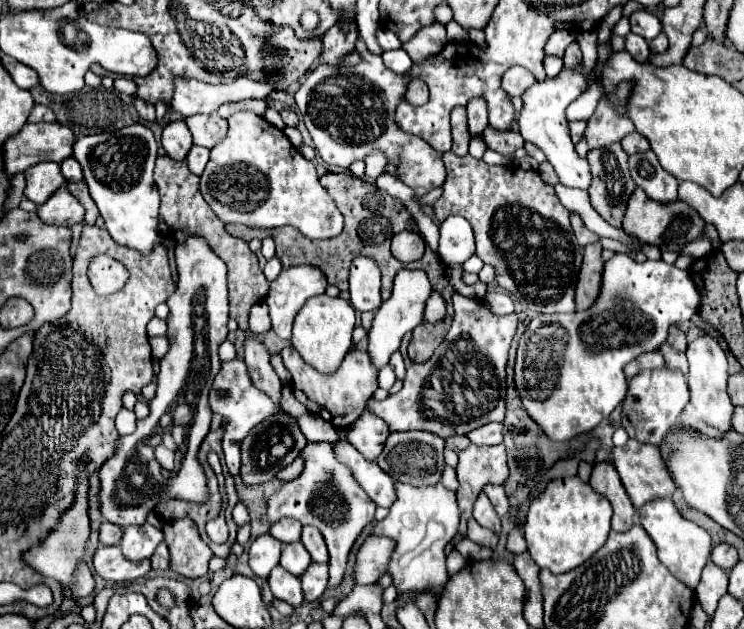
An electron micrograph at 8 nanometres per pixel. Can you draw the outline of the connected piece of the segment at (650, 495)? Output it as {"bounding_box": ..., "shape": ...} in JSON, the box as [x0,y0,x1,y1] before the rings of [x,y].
{"bounding_box":[611,439,675,509],"shape":[[[629,439],[627,445],[623,447],[613,447],[611,449],[613,453],[613,465],[623,481],[623,487],[633,503],[635,509],[639,509],[643,503],[647,501],[653,501],[653,499],[661,499],[661,497],[671,497],[671,493],[675,491],[675,483],[671,479],[671,473],[661,457],[661,451],[659,447],[655,445],[643,445],[643,443],[637,443],[635,439]]]}

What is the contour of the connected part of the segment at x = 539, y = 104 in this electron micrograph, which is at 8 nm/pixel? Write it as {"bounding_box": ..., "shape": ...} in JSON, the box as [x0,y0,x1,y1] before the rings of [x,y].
{"bounding_box":[519,29,597,189],"shape":[[[597,29],[580,33],[576,39],[582,51],[582,65],[572,70],[561,70],[554,78],[546,78],[543,82],[533,84],[521,96],[525,107],[519,113],[519,131],[525,141],[535,143],[547,157],[547,161],[555,167],[555,173],[559,177],[559,183],[565,187],[577,187],[577,189],[589,189],[591,185],[591,171],[587,159],[581,159],[571,143],[569,127],[565,119],[565,109],[571,101],[575,101],[585,89],[589,81],[589,73],[593,71],[597,63]]]}

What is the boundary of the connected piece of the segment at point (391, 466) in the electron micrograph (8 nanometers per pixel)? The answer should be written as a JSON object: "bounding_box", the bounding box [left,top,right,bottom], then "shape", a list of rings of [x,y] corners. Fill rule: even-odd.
{"bounding_box":[377,431,445,487],"shape":[[[395,431],[389,435],[385,449],[381,451],[377,463],[395,481],[409,483],[415,487],[435,485],[441,481],[441,473],[445,467],[443,449],[445,449],[445,441],[435,433],[429,433],[429,431]]]}

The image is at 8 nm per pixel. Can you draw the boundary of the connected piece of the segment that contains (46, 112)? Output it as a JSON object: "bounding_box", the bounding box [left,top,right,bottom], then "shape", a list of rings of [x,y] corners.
{"bounding_box":[29,105,55,123],"shape":[[[35,105],[31,115],[29,115],[29,121],[31,123],[37,123],[37,121],[55,121],[55,113],[47,105]]]}

